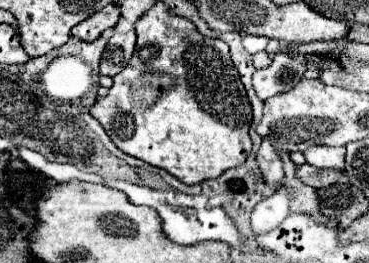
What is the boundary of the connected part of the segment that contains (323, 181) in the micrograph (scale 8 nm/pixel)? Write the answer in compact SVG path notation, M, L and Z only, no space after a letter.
M303 164L303 166L299 166L299 168L295 170L295 176L297 176L303 184L307 184L307 186L311 186L311 188L317 188L317 190L335 184L335 182L341 178L341 174L343 174L343 172L335 172L335 170L317 170L315 166L309 166L309 164Z

